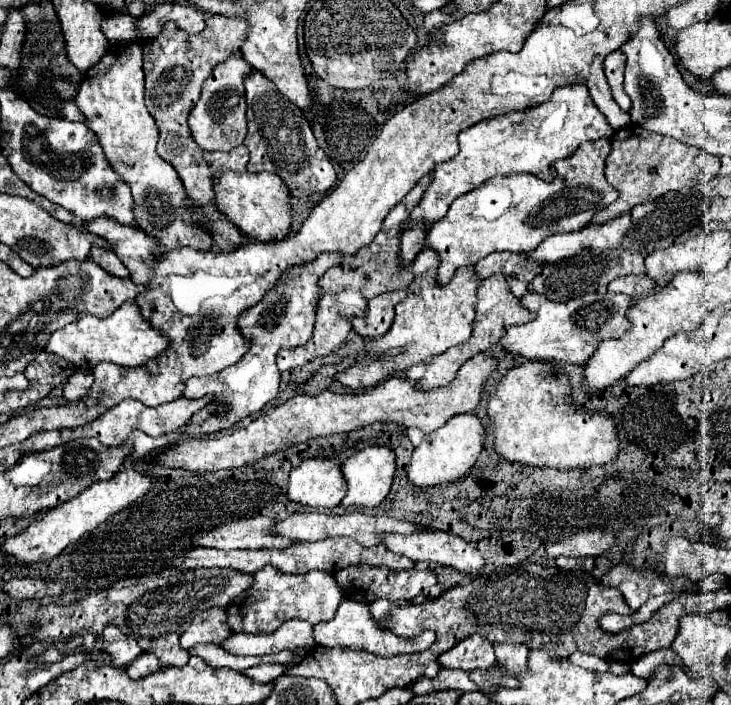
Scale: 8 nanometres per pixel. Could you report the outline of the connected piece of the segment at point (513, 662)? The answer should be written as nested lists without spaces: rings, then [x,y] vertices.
[[[508,643],[496,645],[496,661],[512,671],[522,671],[526,667],[526,653],[528,653],[526,645],[508,645]]]

